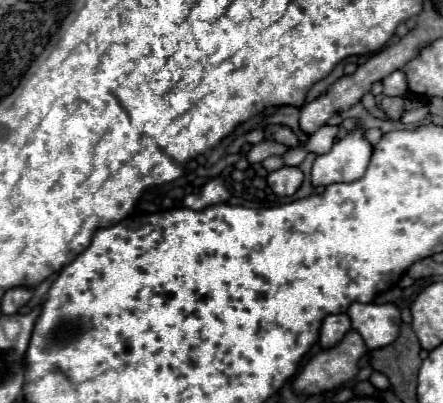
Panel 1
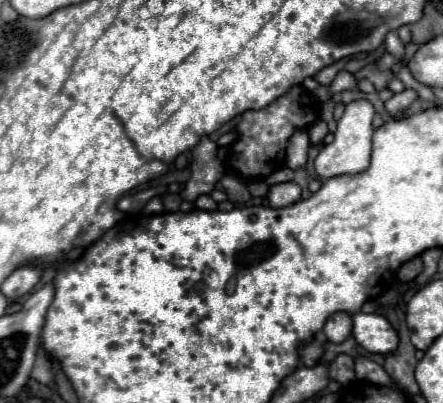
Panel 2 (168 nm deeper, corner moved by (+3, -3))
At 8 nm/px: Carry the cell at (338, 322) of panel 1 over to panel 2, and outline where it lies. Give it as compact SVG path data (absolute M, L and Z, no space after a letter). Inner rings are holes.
M349 313L331 315L323 327L323 333L331 343L345 341L351 335L351 315Z

